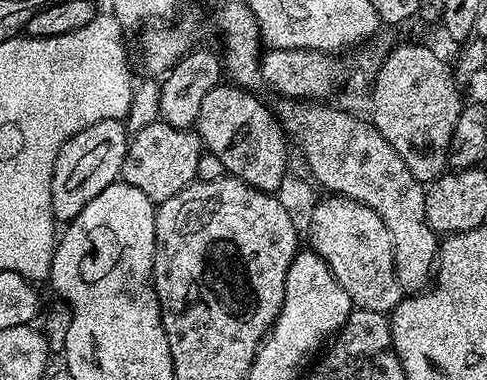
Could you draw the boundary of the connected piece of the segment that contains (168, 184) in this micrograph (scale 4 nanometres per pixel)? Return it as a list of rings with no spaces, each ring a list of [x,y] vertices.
[[[157,120],[132,134],[120,178],[132,188],[140,188],[140,192],[144,192],[144,196],[148,196],[151,202],[161,204],[194,183],[203,152],[202,137],[197,129],[181,130]]]

